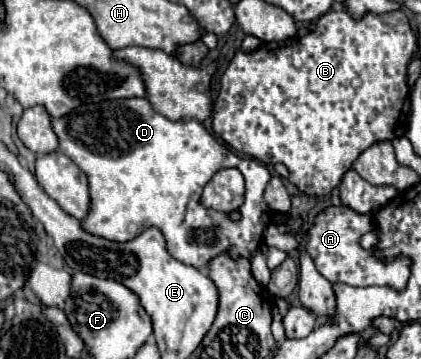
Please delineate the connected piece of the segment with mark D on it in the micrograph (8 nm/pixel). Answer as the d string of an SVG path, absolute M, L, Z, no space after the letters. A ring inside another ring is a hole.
M131 97L131 99L111 99L93 105L81 105L71 113L51 121L55 135L59 137L59 149L87 175L89 179L89 213L81 221L81 227L97 237L125 243L143 233L149 227L161 229L167 251L181 263L193 265L197 269L209 263L209 255L217 255L217 251L233 251L233 255L253 257L257 247L263 241L263 229L271 223L273 211L263 199L263 191L271 179L267 167L251 157L235 155L227 145L219 143L199 121L181 119L169 121L167 117L153 111L147 99ZM221 167L237 167L245 177L245 203L241 205L241 221L231 221L227 213L219 213L207 207L201 207L199 197L205 183L221 169Z

